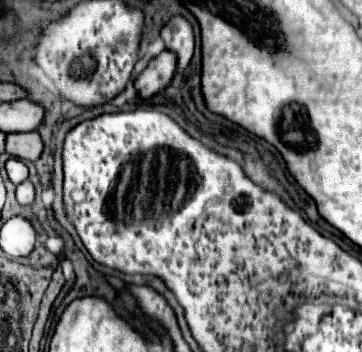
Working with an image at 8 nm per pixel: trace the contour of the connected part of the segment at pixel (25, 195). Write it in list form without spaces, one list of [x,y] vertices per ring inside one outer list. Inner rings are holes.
[[[24,180],[18,188],[16,188],[16,198],[20,204],[32,204],[34,202],[34,186],[30,180]]]

